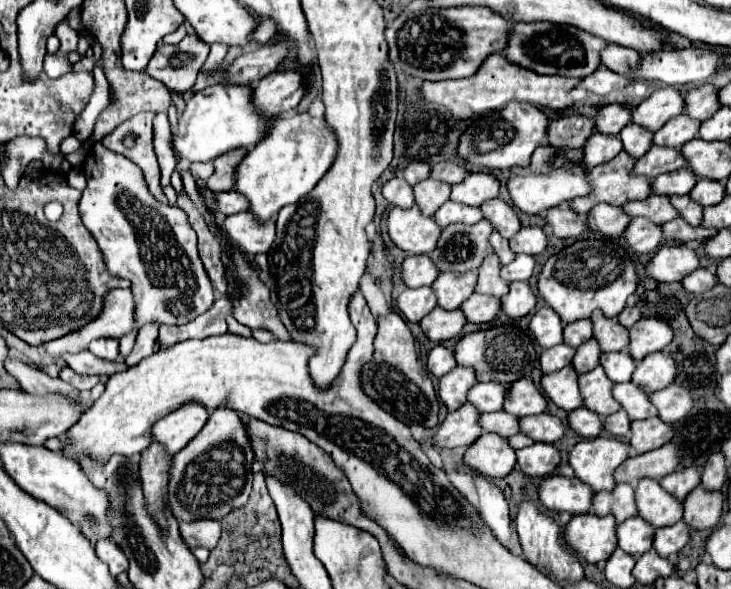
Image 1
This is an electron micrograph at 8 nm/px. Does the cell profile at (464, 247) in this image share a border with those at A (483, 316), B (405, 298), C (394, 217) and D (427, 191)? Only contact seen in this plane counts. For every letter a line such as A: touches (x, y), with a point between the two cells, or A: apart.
A: apart
B: apart
C: touches (437, 242)
D: apart

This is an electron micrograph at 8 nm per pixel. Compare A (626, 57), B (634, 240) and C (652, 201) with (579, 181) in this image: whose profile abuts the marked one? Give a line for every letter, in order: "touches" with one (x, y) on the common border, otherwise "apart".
A: apart
B: apart
C: apart

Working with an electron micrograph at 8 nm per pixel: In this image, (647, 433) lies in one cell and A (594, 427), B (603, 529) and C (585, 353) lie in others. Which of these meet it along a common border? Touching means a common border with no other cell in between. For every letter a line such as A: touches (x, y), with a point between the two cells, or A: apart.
A: apart
B: apart
C: apart

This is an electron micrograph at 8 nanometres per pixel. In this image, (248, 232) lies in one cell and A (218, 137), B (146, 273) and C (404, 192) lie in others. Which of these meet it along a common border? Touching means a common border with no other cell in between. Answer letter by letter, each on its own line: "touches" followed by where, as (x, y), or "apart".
A: apart
B: apart
C: apart

